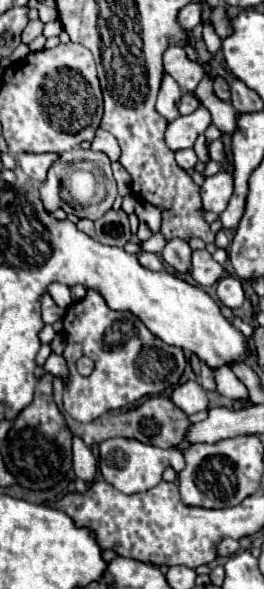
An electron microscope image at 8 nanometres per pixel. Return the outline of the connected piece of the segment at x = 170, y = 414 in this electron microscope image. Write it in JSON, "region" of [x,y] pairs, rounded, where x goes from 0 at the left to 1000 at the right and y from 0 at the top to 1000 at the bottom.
{"region":[[[208,642],[208,649],[201,649],[201,666],[208,666],[208,683],[216,683],[223,696],[239,699],[246,713],[254,713],[261,730],[269,730],[284,740],[299,740],[330,757],[375,754],[375,750],[390,750],[390,747],[458,740],[458,744],[511,744],[511,747],[527,747],[527,750],[580,754],[580,757],[602,757],[602,761],[655,761],[655,757],[670,757],[670,754],[693,747],[693,737],[701,737],[701,730],[708,730],[708,723],[716,723],[708,703],[701,703],[686,693],[670,693],[670,689],[663,689],[640,676],[625,676],[625,672],[564,676],[564,679],[549,679],[534,689],[511,689],[511,693],[496,693],[496,696],[481,696],[481,699],[451,699],[451,703],[436,703],[436,699],[413,703],[413,699],[405,699],[405,703],[390,703],[383,710],[367,710],[367,713],[352,713],[352,716],[337,716],[337,720],[314,720],[314,716],[292,716],[292,713],[261,710],[261,703],[246,703],[246,693],[231,689],[231,672],[239,672],[239,649],[231,649],[231,642]]]}

